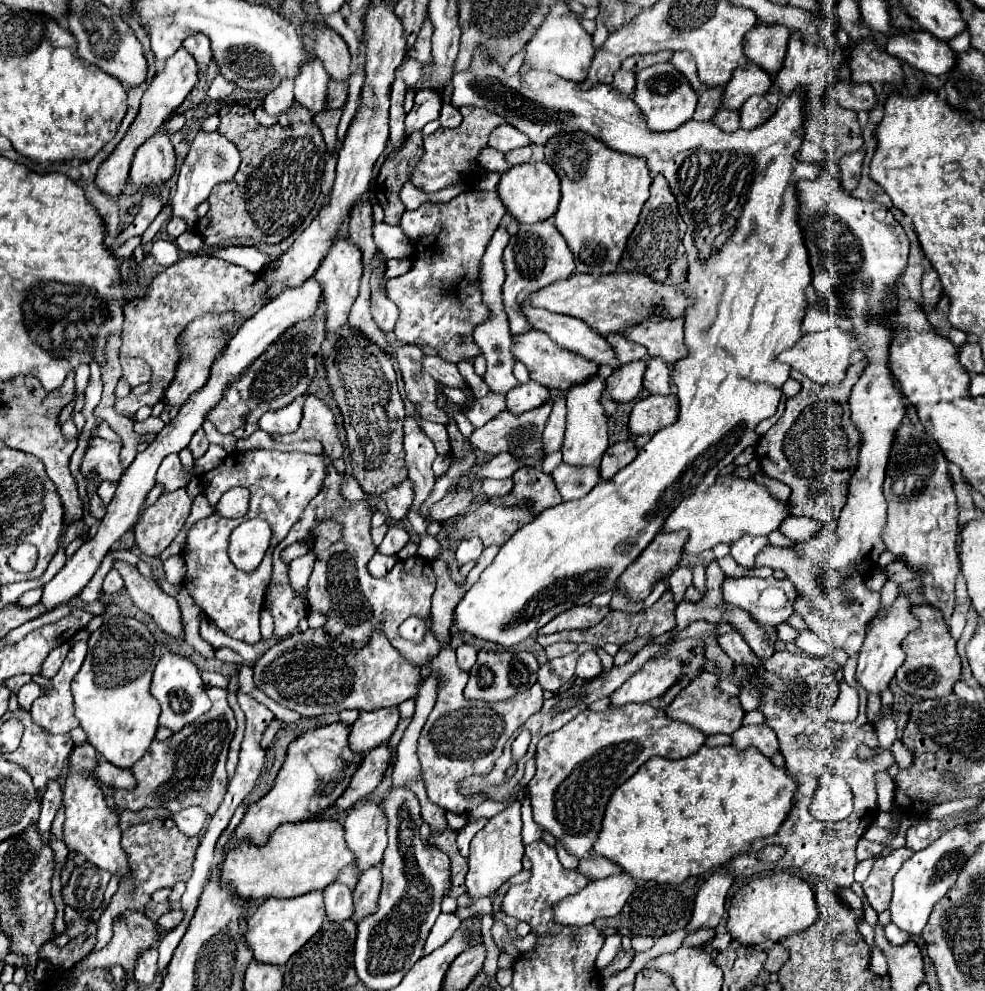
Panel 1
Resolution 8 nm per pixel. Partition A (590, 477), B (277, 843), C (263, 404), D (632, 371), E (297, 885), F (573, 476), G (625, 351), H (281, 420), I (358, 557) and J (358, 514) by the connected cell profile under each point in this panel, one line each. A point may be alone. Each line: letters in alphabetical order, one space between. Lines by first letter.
A F
B E
C
D
G
H
I J

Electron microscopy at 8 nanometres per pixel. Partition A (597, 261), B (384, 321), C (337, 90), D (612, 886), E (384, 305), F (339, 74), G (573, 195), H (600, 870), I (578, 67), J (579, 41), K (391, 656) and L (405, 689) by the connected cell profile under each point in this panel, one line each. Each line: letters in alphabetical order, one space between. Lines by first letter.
A G
B E
C
D
F
H
I J
K L

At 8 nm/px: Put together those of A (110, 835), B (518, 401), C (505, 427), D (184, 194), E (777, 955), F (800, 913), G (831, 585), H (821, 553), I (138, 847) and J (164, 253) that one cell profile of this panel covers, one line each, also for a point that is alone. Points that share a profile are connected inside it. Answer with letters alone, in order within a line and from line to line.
A
B
C
D
E
F
G H
I
J

